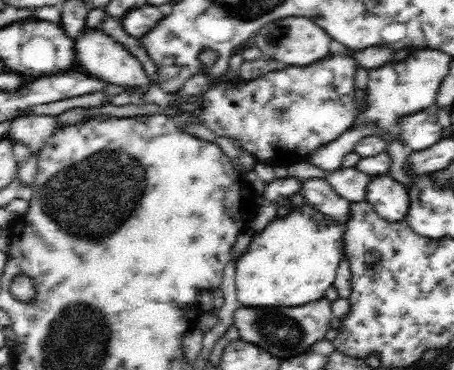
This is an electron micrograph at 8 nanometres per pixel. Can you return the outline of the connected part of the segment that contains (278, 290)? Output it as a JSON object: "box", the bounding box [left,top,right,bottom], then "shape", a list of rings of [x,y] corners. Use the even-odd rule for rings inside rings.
{"box":[235,203,344,307],"shape":[[[309,203],[280,213],[263,231],[254,233],[250,245],[235,262],[237,300],[247,306],[294,307],[323,298],[325,290],[334,283],[339,265],[344,260],[344,231],[343,224],[319,212]]]}

